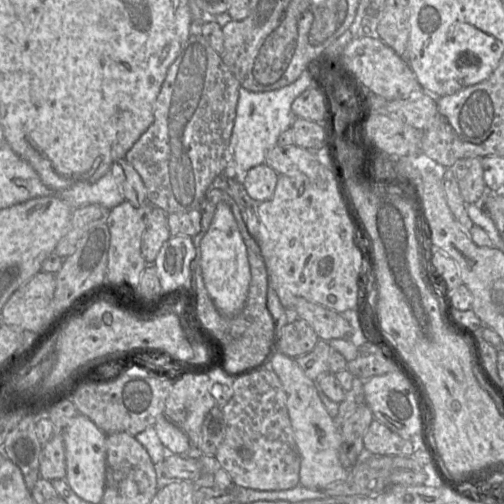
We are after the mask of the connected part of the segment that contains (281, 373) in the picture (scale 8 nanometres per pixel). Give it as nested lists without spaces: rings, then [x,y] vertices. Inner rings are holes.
[[[279,351],[268,366],[276,373],[286,393],[288,415],[301,458],[299,484],[308,489],[324,490],[334,483],[346,480],[350,469],[343,467],[339,459],[340,428],[321,401],[316,381],[306,376],[295,358]]]

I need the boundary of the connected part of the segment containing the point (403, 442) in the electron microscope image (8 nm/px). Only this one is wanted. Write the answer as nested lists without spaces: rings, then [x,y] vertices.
[[[375,418],[364,435],[363,444],[367,454],[410,457],[414,452],[410,440],[402,438]]]

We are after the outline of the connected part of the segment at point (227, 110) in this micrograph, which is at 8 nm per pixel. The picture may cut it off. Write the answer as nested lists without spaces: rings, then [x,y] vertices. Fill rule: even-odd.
[[[194,29],[193,33],[182,47],[181,52],[167,70],[166,77],[155,101],[153,123],[139,137],[125,155],[125,159],[135,168],[143,180],[146,188],[147,203],[163,209],[167,214],[199,209],[202,198],[208,191],[210,184],[216,176],[224,171],[232,159],[231,135],[236,116],[239,88],[240,83],[230,69],[224,64],[221,56],[211,47],[208,41],[196,29]]]

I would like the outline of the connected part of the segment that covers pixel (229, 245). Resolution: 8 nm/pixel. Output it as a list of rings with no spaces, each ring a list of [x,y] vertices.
[[[219,202],[210,224],[210,227],[201,240],[201,272],[204,285],[215,305],[216,309],[224,317],[234,317],[243,308],[251,281],[250,265],[248,261],[247,248],[239,231],[237,222],[230,206],[226,202]]]

